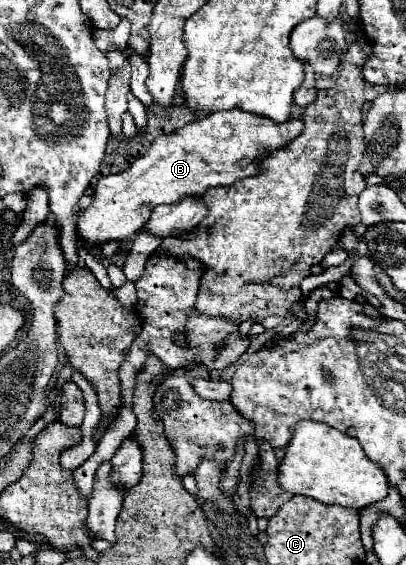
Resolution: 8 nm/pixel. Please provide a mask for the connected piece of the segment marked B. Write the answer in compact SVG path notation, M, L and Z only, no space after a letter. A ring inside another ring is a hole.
M220 110L172 134L158 136L150 144L150 152L140 156L128 170L100 178L94 202L78 212L78 238L88 246L126 240L140 232L156 206L178 204L186 196L202 196L212 186L230 186L244 176L256 174L256 166L264 156L288 146L302 130L304 122L300 118L276 124L244 110Z

